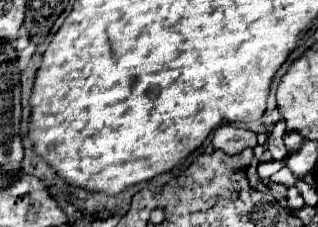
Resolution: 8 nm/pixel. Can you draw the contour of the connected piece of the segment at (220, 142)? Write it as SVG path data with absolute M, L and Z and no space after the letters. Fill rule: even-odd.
M221 126L213 134L213 146L231 156L243 152L245 148L255 148L255 144L257 144L257 134L251 130Z

